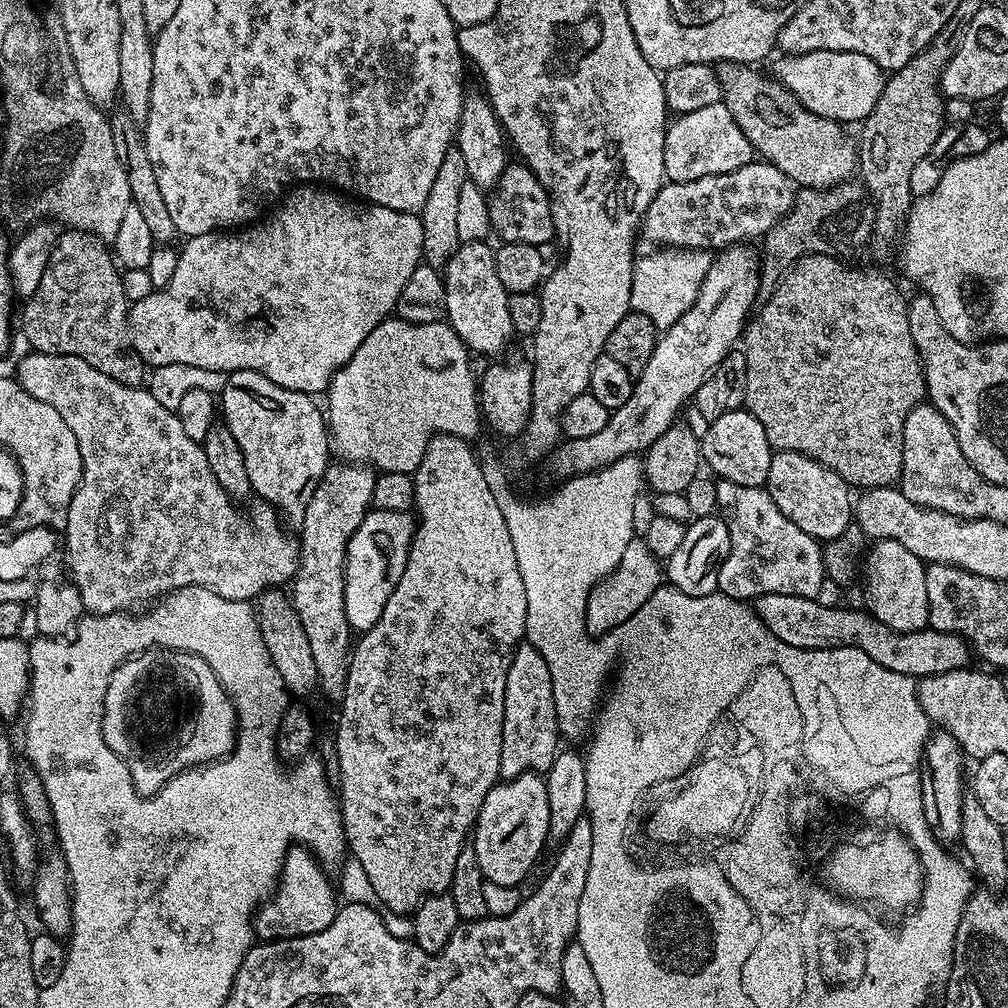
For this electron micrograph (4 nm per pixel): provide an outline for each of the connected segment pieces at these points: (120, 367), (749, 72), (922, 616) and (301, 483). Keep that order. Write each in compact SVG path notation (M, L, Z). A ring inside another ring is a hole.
M75 230L61 231L59 235L57 235L55 246L52 247L52 253L48 255L48 265L42 274L42 282L38 282L38 290L34 290L34 294L23 301L24 325L22 325L22 331L26 338L29 339L32 351L41 352L42 354L54 354L55 356L82 358L82 362L90 362L90 366L94 366L94 370L102 370L102 374L114 378L114 382L122 382L131 388L141 387L146 380L146 365L144 359L134 350L132 337L128 335L128 310L130 302L122 290L122 278L120 277L120 273L121 269L118 267L113 253L110 251L109 245L105 243L105 241L100 240L96 236L92 236L89 232L77 232Z
M724 62L719 65L718 75L720 78L720 90L722 93L722 101L726 105L730 114L733 115L734 122L738 124L738 129L742 130L746 138L749 139L750 146L752 147L753 153L757 157L763 158L767 163L770 163L778 168L782 174L789 177L793 185L799 186L800 188L832 188L836 184L842 184L853 179L854 173L858 168L858 144L855 139L852 140L847 136L845 125L841 124L839 120L831 120L830 118L822 118L818 114L814 114L810 110L806 110L796 98L790 89L780 83L779 80L773 78L771 75L763 76L759 72L759 67L749 66L746 64L735 64L733 62Z
M877 540L867 549L862 564L863 607L895 632L917 632L929 627L930 602L926 598L926 564L906 546L893 540Z
M237 370L228 373L224 391L219 393L218 408L222 413L222 423L230 430L238 450L242 452L242 462L246 466L246 478L250 478L253 493L265 504L272 505L277 513L288 515L287 523L299 526L306 514L306 506L312 497L312 488L316 481L324 476L330 464L330 433L325 413L315 404L313 397L306 392L286 390L270 382L254 370Z

